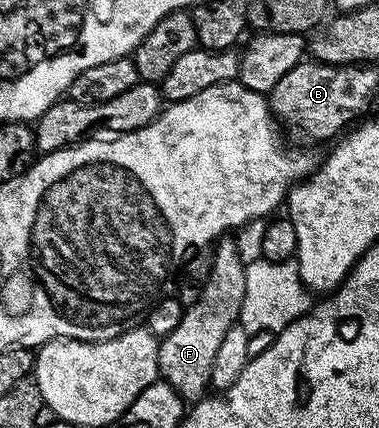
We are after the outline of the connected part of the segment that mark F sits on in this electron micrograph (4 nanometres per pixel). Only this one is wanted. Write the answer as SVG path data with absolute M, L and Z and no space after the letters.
M222 237L216 243L212 256L211 274L207 277L199 298L195 304L184 307L182 320L157 343L160 377L171 384L189 404L206 397L211 386L211 368L214 367L215 355L222 346L227 330L238 325L243 308L243 292L247 288L246 265L241 262L237 243L232 237Z

